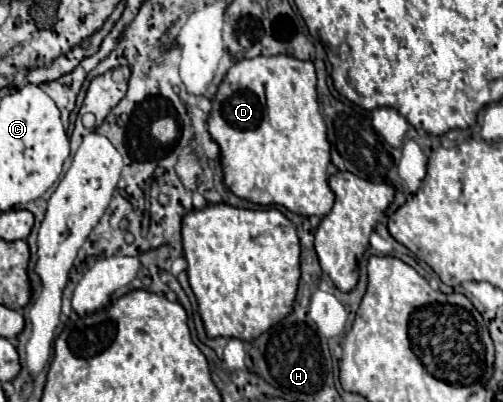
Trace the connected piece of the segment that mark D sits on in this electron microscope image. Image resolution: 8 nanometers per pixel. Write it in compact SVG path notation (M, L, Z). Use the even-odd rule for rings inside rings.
M276 54L276 56L256 56L256 58L244 58L240 62L236 62L224 76L224 80L220 82L214 98L212 98L212 110L208 116L208 132L212 136L212 140L220 146L220 164L222 164L222 172L224 172L224 184L240 198L262 204L262 206L270 206L270 204L278 204L288 208L290 212L302 214L302 216L326 216L332 206L334 206L334 192L328 186L328 174L326 174L326 166L330 162L330 144L326 140L326 124L324 118L318 110L318 94L316 94L316 72L314 72L314 64L312 62L304 62L298 60L294 56L288 54Z

